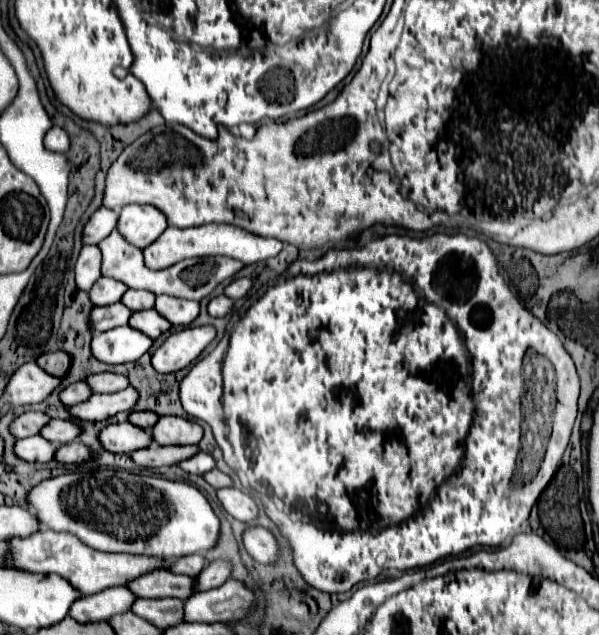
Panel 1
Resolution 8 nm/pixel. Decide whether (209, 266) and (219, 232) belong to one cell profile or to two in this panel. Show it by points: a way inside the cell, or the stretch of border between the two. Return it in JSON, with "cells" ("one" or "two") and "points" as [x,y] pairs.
{"cells":"two","points":[[155,270],[166,269],[166,267],[171,267],[184,259],[211,256],[231,257],[232,259],[240,260],[245,266]]}

